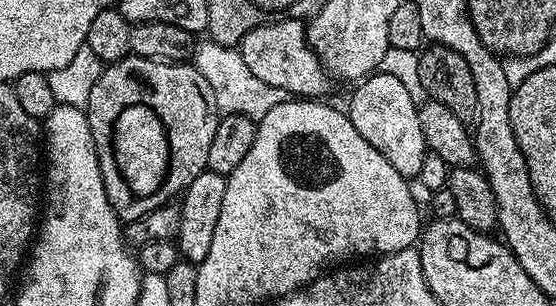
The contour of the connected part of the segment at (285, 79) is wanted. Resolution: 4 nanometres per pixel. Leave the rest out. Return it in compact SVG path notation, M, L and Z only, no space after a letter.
M276 20L272 24L263 24L246 38L238 46L242 54L242 62L262 82L270 82L270 86L281 88L285 94L291 94L296 98L324 98L327 97L329 72L325 70L316 51L308 45L306 28L298 20Z

